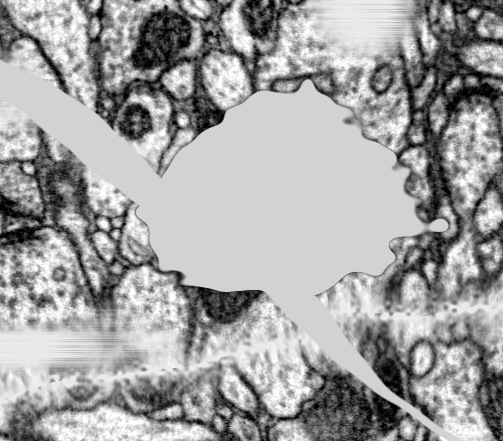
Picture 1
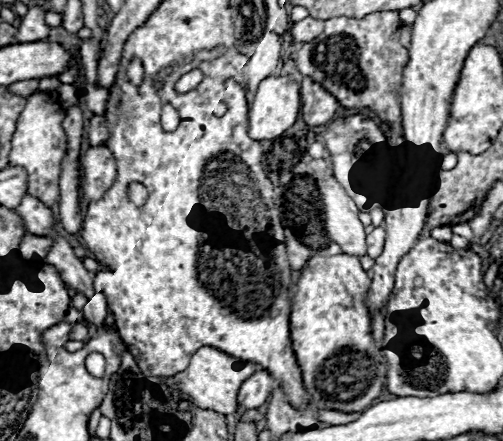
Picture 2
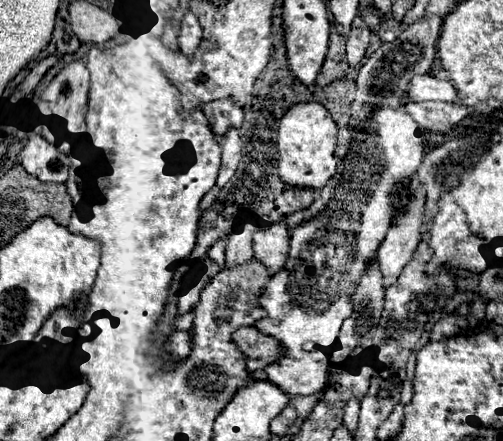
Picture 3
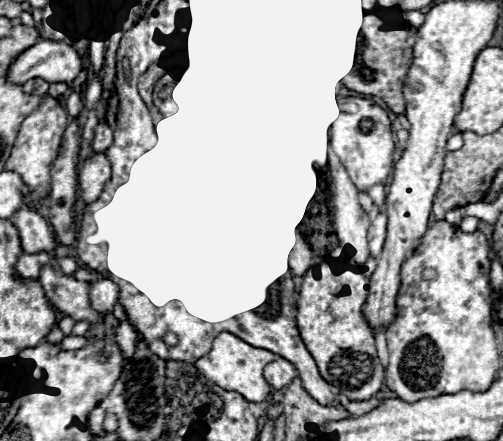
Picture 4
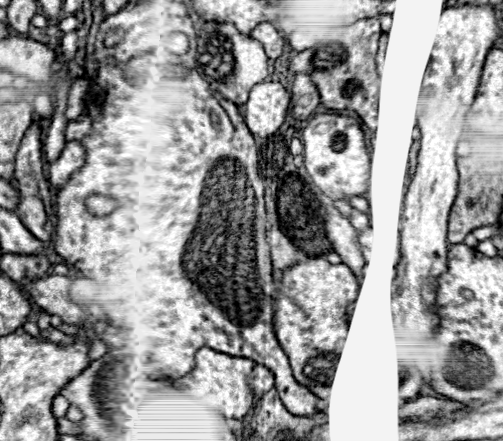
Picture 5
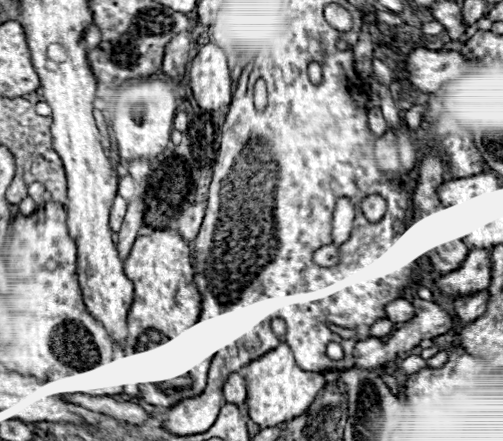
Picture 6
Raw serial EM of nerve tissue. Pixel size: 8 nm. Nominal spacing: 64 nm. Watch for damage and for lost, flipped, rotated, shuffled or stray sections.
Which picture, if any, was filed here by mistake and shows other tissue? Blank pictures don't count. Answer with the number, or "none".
3

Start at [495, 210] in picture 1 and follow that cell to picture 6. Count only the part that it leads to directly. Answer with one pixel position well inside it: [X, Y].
[476, 276]

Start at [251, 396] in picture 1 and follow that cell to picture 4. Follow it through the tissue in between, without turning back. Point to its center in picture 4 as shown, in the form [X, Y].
[275, 375]

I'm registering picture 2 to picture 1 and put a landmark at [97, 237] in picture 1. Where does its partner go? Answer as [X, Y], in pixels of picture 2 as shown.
[382, 236]

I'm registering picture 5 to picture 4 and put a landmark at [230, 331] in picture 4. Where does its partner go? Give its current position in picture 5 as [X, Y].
[207, 345]

